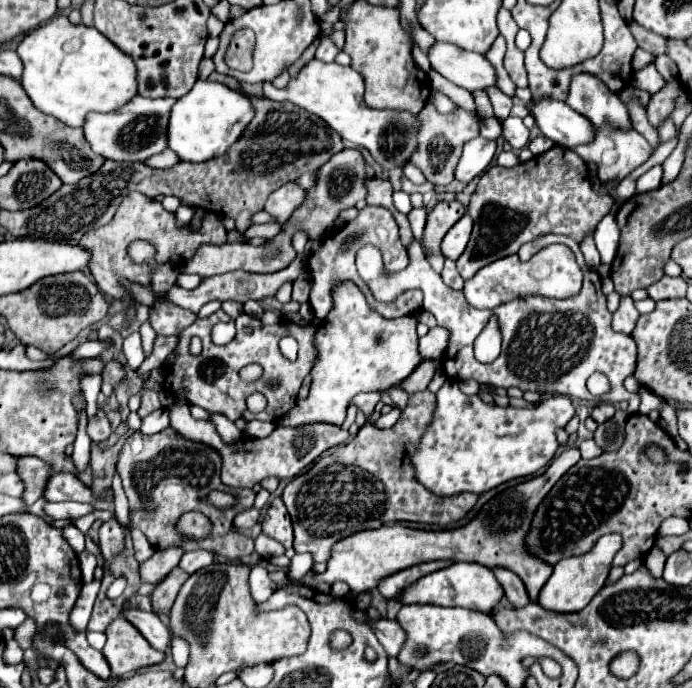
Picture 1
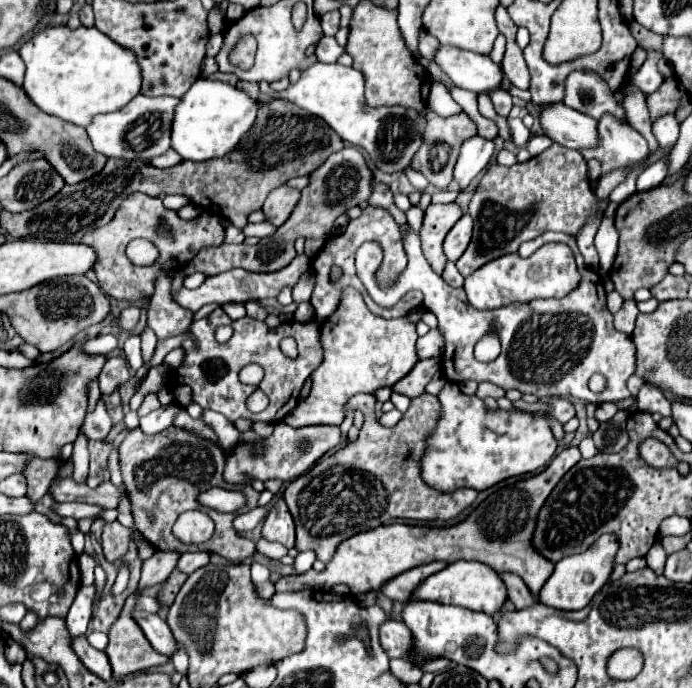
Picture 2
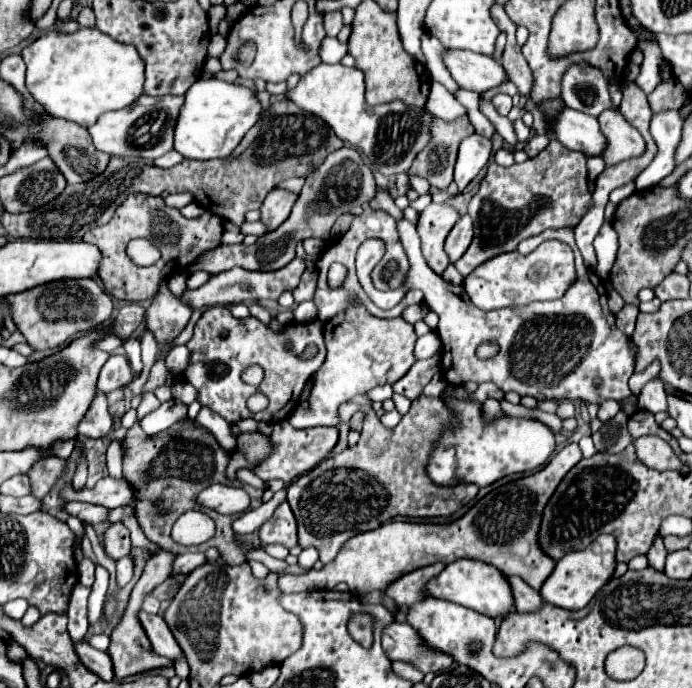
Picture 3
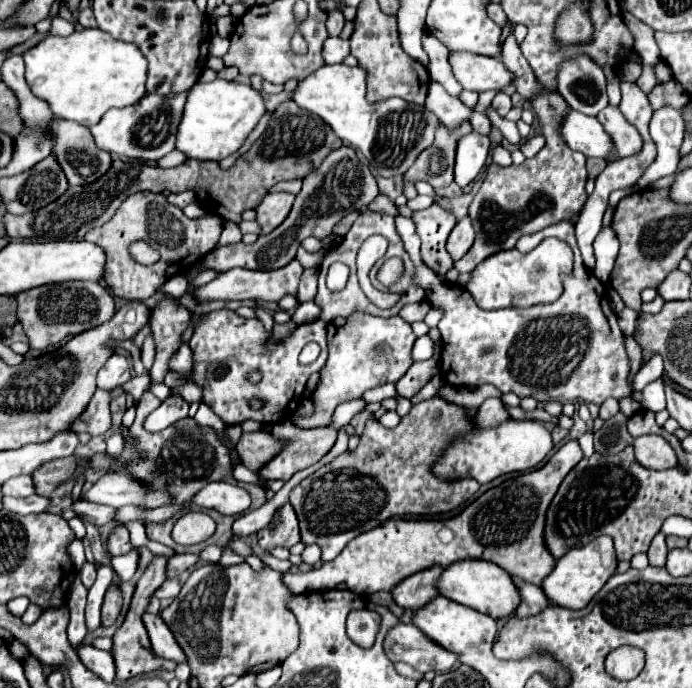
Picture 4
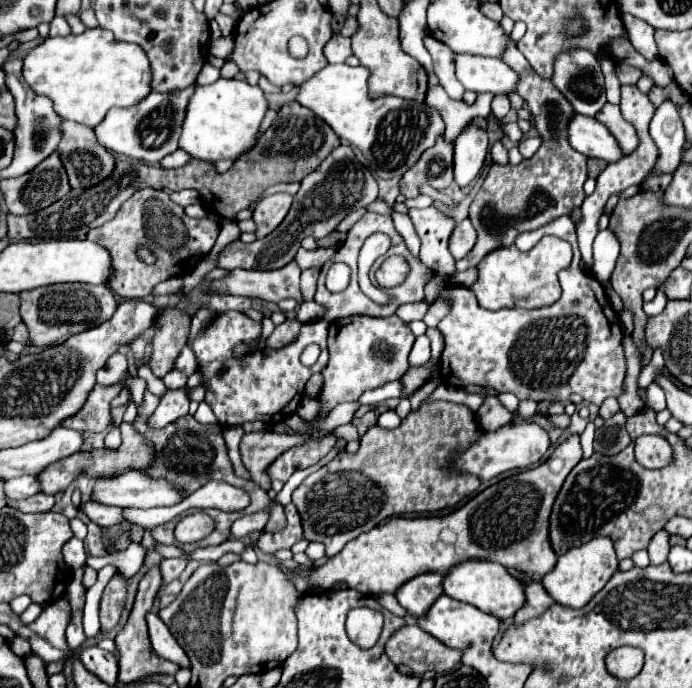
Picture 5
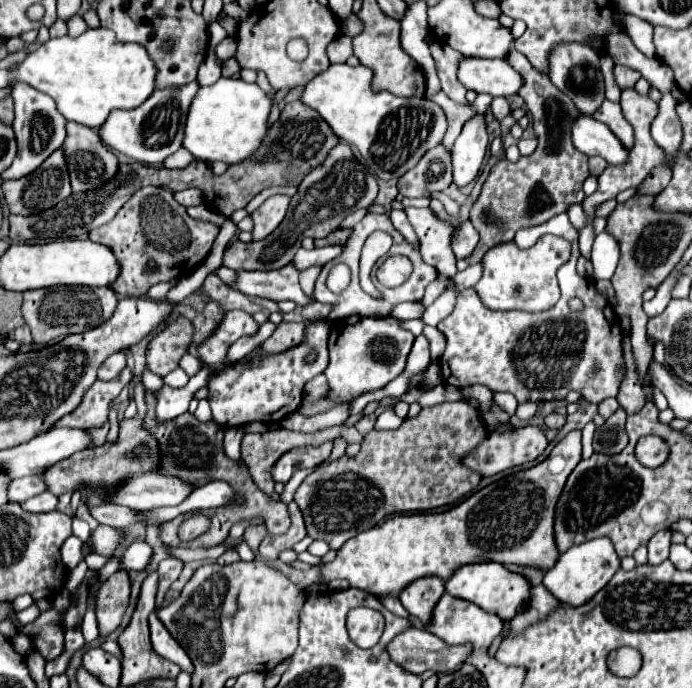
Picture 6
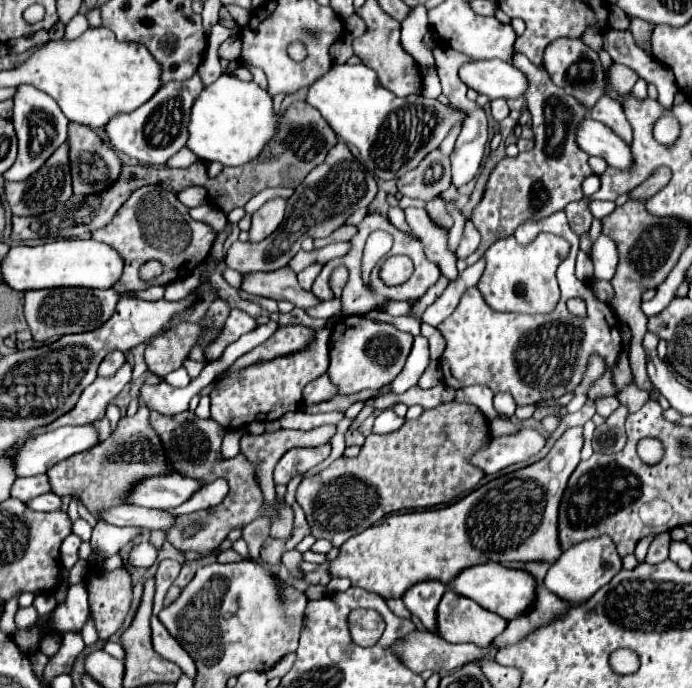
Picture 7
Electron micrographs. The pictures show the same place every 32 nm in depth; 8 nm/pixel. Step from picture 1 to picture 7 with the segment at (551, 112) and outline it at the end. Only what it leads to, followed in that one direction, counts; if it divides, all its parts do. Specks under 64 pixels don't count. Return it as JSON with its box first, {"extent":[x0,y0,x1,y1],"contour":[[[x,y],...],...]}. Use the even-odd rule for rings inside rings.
{"extent":[576,118,634,170],"contour":[[[586,118],[580,128],[576,142],[582,150],[586,150],[590,156],[600,156],[608,162],[608,166],[616,170],[628,170],[634,168],[634,156],[632,146],[624,144],[620,136],[616,136],[612,130],[608,130],[604,124]]]}

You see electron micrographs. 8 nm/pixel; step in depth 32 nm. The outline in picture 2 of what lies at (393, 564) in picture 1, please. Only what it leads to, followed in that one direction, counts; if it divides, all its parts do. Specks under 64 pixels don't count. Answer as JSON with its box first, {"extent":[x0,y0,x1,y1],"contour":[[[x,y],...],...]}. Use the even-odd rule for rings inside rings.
{"extent":[276,446,580,594],"contour":[[[568,446],[560,454],[552,458],[548,468],[532,478],[522,478],[516,484],[498,488],[490,494],[478,508],[474,508],[466,520],[454,526],[430,528],[430,526],[412,526],[412,524],[386,524],[368,532],[360,532],[348,540],[344,540],[334,558],[326,564],[322,572],[308,570],[298,576],[284,576],[276,582],[278,592],[296,592],[300,588],[318,588],[332,590],[336,584],[346,584],[350,594],[364,594],[370,590],[380,590],[392,576],[406,572],[408,568],[416,568],[428,562],[444,560],[446,564],[456,558],[476,560],[492,566],[498,572],[518,574],[528,588],[538,594],[544,582],[550,578],[554,564],[544,560],[536,548],[532,548],[532,532],[536,530],[536,516],[544,506],[544,500],[550,496],[554,486],[562,480],[562,476],[580,460],[578,446]],[[498,502],[498,510],[496,510]],[[458,552],[458,554],[456,554]]]}

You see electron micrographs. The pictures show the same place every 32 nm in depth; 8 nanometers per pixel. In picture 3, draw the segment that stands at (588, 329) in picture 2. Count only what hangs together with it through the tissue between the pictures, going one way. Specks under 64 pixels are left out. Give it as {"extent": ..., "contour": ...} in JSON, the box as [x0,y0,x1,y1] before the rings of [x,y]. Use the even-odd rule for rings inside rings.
{"extent":[356,218,634,404],"contour":[[[400,218],[398,222],[398,232],[402,234],[402,244],[404,244],[404,250],[410,258],[410,272],[408,272],[408,280],[406,280],[406,286],[400,288],[400,290],[390,290],[390,292],[380,292],[372,286],[372,280],[370,280],[370,272],[372,268],[382,260],[384,256],[384,240],[380,238],[368,238],[357,251],[356,254],[356,273],[364,292],[368,294],[368,298],[380,306],[380,308],[392,308],[398,298],[404,296],[406,290],[410,288],[420,288],[424,292],[424,302],[428,304],[428,308],[432,308],[438,316],[440,316],[440,322],[438,322],[438,334],[442,338],[442,358],[440,358],[440,368],[442,368],[442,376],[446,378],[448,384],[452,386],[462,386],[466,382],[476,382],[476,384],[482,384],[482,382],[494,382],[502,392],[518,392],[520,396],[534,396],[536,400],[584,400],[590,404],[602,404],[604,400],[608,398],[614,398],[614,400],[626,400],[632,396],[630,388],[628,388],[628,378],[634,374],[634,360],[632,360],[632,354],[628,350],[628,338],[624,336],[624,332],[620,332],[614,324],[616,324],[616,318],[614,314],[608,310],[608,306],[604,304],[604,298],[606,298],[606,292],[604,292],[604,286],[602,286],[602,280],[590,270],[584,266],[582,262],[582,256],[580,256],[580,250],[574,242],[574,230],[572,228],[550,228],[550,230],[544,230],[536,236],[530,236],[530,238],[524,238],[520,244],[518,244],[518,252],[520,254],[530,254],[536,246],[540,246],[544,240],[550,240],[550,238],[556,238],[556,240],[562,240],[566,242],[570,248],[572,248],[575,256],[575,268],[576,268],[576,280],[568,289],[568,292],[558,298],[558,300],[550,300],[550,302],[534,302],[530,306],[524,306],[524,308],[500,308],[500,310],[490,310],[490,312],[484,312],[480,308],[476,308],[468,296],[462,298],[462,294],[456,294],[452,290],[446,288],[446,282],[442,280],[442,276],[438,276],[422,258],[422,252],[420,252],[420,236],[416,232],[416,226],[412,222],[408,222],[406,218]],[[484,342],[494,342],[498,344],[498,356],[494,358],[478,358],[476,356],[476,346],[484,344]],[[594,380],[600,380],[600,384],[596,386]]]}

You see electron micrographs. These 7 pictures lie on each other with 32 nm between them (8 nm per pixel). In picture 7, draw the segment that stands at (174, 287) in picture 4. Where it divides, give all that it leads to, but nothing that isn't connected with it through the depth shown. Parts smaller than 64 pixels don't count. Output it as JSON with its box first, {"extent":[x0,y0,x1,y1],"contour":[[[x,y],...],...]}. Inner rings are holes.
{"extent":[128,286,166,300],"contour":[[[152,286],[152,288],[144,290],[144,292],[130,292],[128,296],[144,298],[144,300],[158,300],[158,298],[162,298],[162,296],[164,296],[164,288],[166,288],[166,286]]]}

